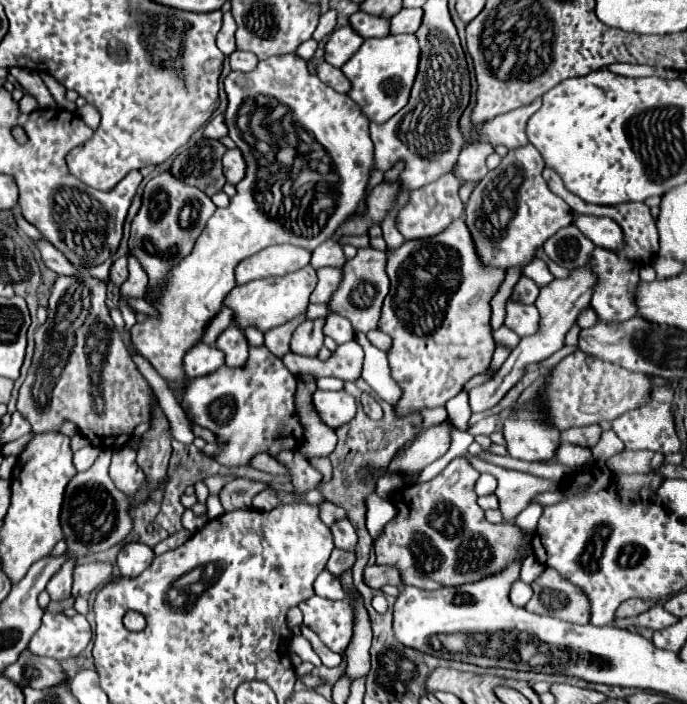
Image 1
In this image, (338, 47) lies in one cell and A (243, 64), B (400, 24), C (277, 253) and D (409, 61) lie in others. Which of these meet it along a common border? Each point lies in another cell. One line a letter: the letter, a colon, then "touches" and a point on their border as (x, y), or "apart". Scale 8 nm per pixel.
A: apart
B: apart
C: apart
D: touches (353, 54)

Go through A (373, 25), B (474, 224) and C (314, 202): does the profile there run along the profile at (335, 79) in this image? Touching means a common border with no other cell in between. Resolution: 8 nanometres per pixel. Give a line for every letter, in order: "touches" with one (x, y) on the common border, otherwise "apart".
A: apart
B: apart
C: touches (328, 85)

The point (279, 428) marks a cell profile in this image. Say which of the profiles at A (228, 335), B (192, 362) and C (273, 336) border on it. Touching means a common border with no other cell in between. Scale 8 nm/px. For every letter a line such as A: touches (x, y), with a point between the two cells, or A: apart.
A: touches (243, 364)
B: touches (208, 373)
C: touches (271, 352)

